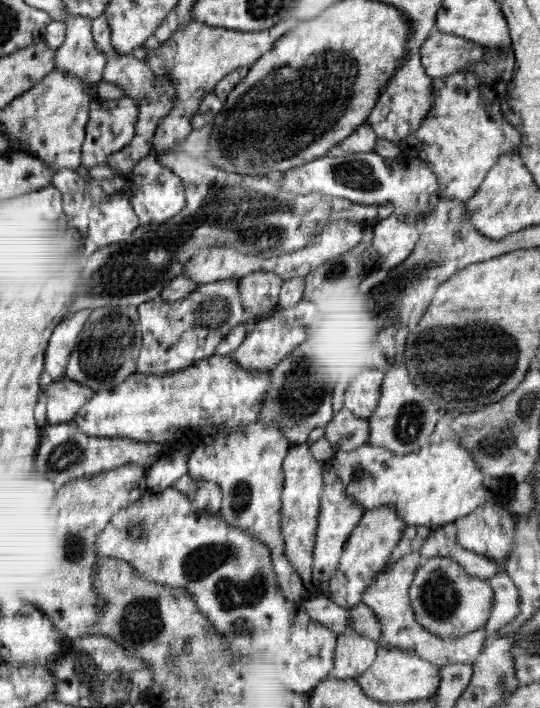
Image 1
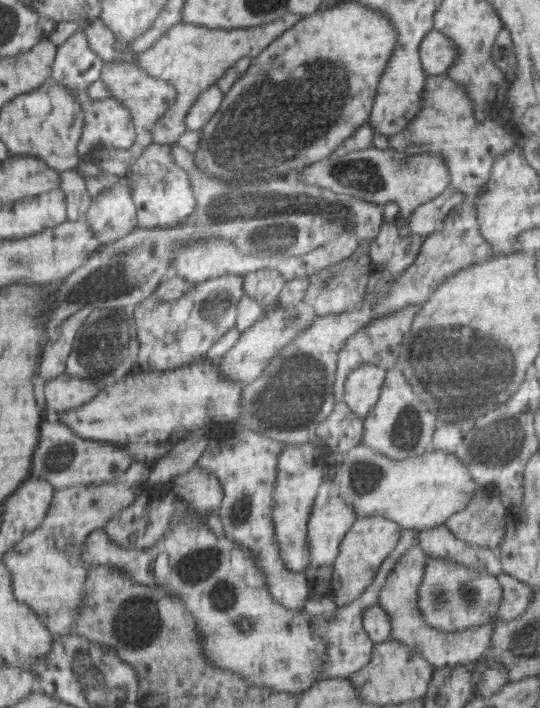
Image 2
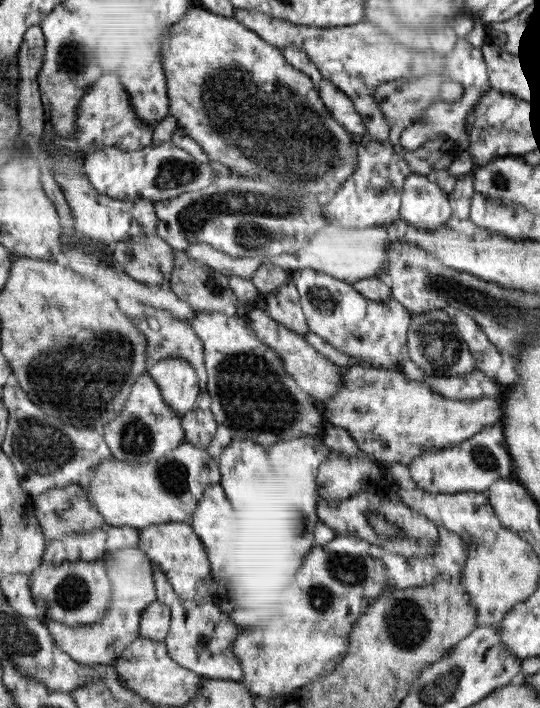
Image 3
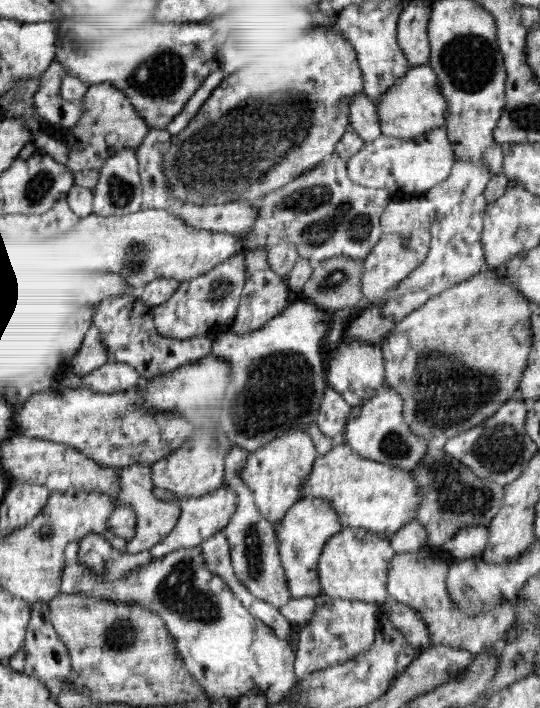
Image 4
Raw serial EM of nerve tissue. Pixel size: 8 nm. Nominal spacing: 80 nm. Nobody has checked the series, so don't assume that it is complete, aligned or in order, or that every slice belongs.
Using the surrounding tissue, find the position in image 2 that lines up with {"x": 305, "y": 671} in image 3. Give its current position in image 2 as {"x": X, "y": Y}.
{"x": 234, "y": 671}

